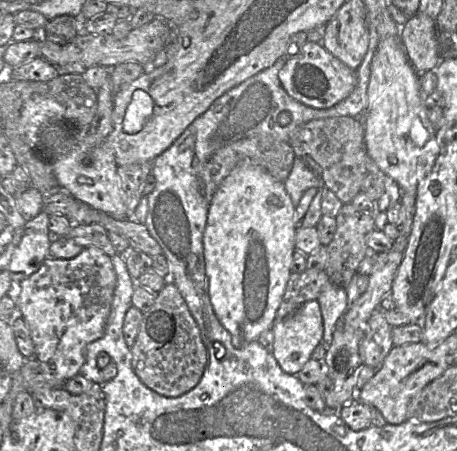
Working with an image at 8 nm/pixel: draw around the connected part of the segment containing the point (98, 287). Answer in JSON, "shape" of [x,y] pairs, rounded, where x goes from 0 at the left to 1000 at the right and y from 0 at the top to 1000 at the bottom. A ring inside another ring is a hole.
{"shape":[[[186,548],[158,574],[105,570],[83,601],[44,625],[37,681],[66,732],[77,794],[103,807],[131,840],[147,845],[173,829],[188,800],[190,767],[228,745],[254,627],[243,570],[210,548]]]}

